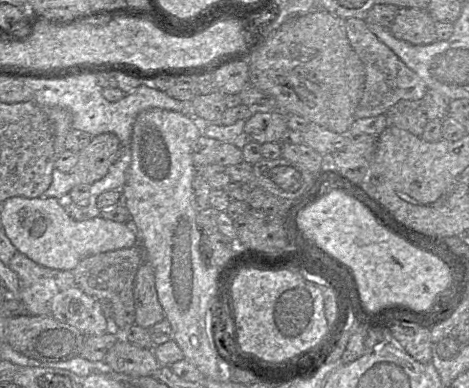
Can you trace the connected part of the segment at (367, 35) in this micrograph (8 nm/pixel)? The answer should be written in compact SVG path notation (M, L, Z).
M364 18L346 19L346 32L351 46L365 68L365 85L355 118L385 115L399 101L422 101L427 89L425 82L369 29Z

